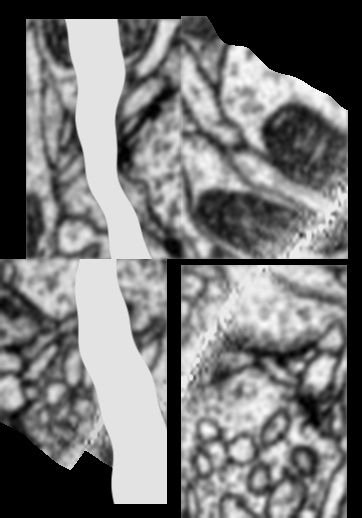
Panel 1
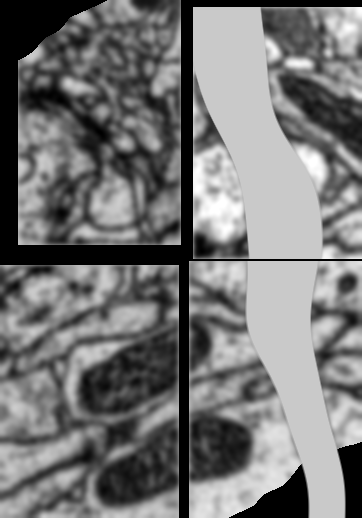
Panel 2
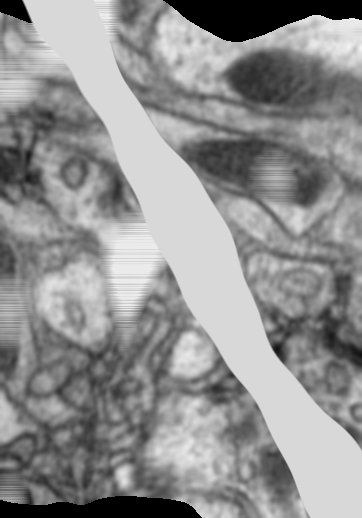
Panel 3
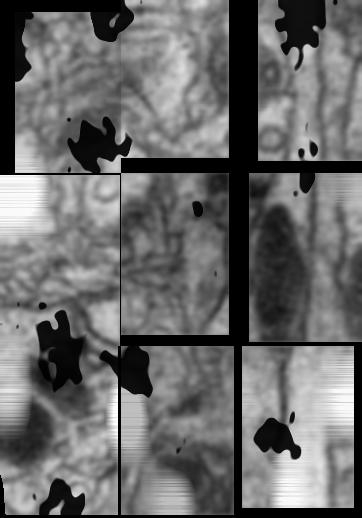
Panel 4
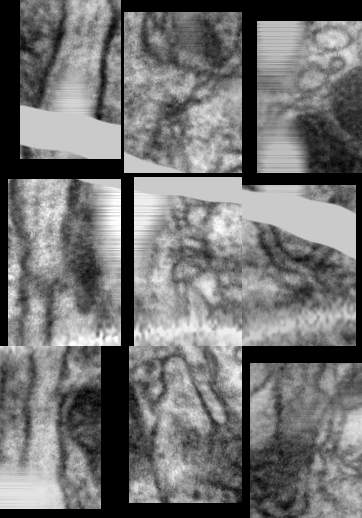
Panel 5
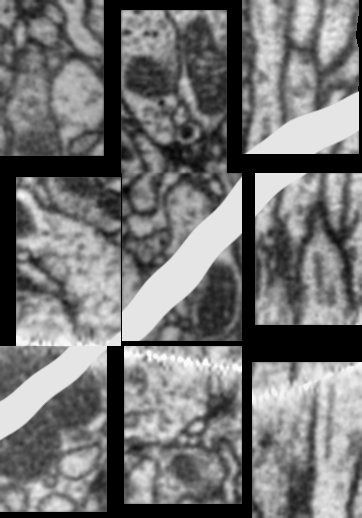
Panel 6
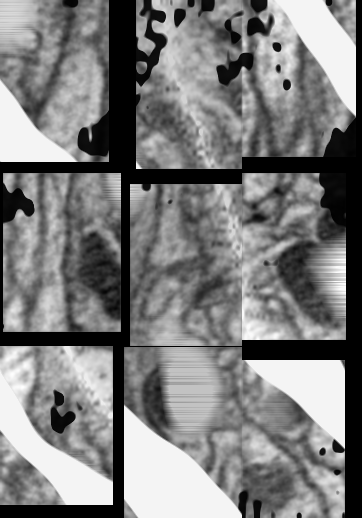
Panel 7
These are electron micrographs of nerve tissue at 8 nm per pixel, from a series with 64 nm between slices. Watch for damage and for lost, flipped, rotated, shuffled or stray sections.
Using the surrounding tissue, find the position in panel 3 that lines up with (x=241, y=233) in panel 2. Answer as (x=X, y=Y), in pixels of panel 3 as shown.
(x=83, y=252)

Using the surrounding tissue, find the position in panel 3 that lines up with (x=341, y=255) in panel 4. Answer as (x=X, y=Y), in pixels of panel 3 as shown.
(x=240, y=106)

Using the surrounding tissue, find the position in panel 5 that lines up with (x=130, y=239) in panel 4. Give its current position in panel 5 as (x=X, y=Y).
(x=219, y=291)

